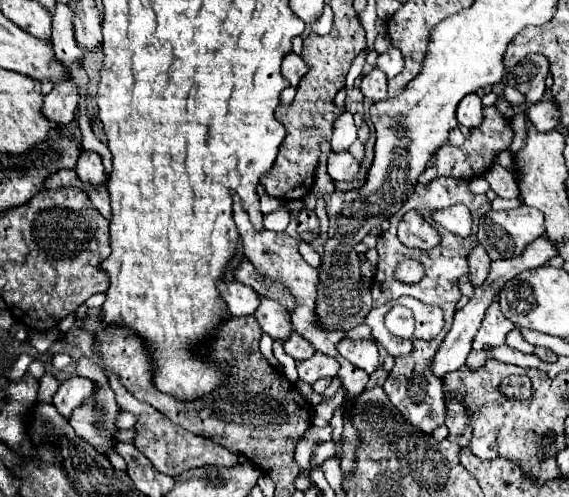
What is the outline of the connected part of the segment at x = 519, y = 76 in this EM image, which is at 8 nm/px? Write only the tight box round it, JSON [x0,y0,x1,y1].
[507,55,549,101]

